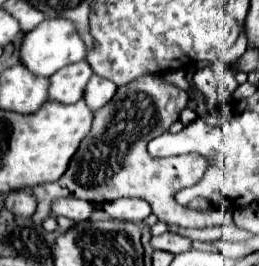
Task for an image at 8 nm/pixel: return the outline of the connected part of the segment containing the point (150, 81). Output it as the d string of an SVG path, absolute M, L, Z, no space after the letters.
M145 74L125 86L119 86L117 96L113 96L113 100L105 104L105 108L99 108L95 112L89 136L81 140L77 152L73 154L73 160L69 162L67 172L59 180L35 186L31 190L31 194L37 198L37 212L33 214L33 222L43 222L47 218L51 202L55 198L73 196L87 202L103 204L123 196L133 196L147 200L153 214L165 224L177 224L185 228L231 224L229 220L213 218L213 214L209 212L203 212L203 220L191 220L191 208L179 206L173 200L173 196L181 188L193 186L203 178L209 160L205 160L199 154L185 154L177 158L153 158L147 152L147 142L167 132L169 126L179 120L179 114L187 106L187 100L189 96L185 90L171 86L153 74Z

